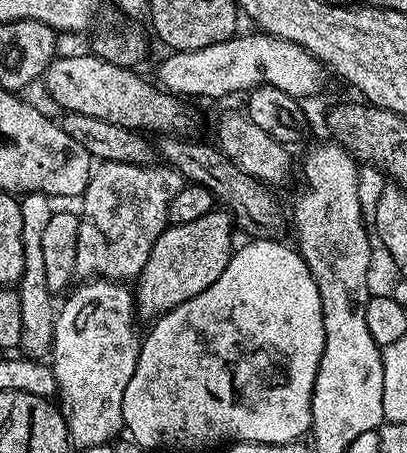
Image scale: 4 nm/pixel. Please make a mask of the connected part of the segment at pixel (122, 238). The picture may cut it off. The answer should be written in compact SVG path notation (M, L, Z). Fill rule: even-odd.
M100 162L92 171L92 178L88 182L88 187L84 189L82 195L82 203L84 202L84 210L79 211L80 227L78 228L78 252L76 253L76 274L84 280L95 280L97 278L106 278L113 282L127 283L129 280L139 278L142 268L146 264L146 260L150 254L150 248L154 248L154 244L158 240L158 236L162 236L162 232L168 229L170 223L168 221L168 205L170 200L174 200L174 196L186 184L179 172L172 169L167 164L149 164L139 166L133 162Z

